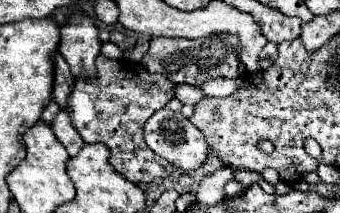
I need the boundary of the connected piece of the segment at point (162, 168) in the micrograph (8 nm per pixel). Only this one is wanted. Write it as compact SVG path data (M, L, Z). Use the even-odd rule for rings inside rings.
M98 56L96 58L96 76L88 78L88 76L76 76L74 78L74 90L70 92L68 98L68 114L72 118L72 124L76 126L76 130L80 132L84 142L102 142L110 148L110 164L114 166L114 170L118 170L118 174L126 176L130 182L134 184L148 184L156 178L166 178L172 174L174 166L164 160L162 156L158 156L156 152L152 152L146 142L144 142L144 124L146 120L160 108L164 108L172 98L174 98L174 82L170 82L168 78L162 78L162 74L150 74L142 64L138 62L130 62L130 60L110 60L106 56ZM132 120L132 146L130 146L130 136L128 132L128 124Z

